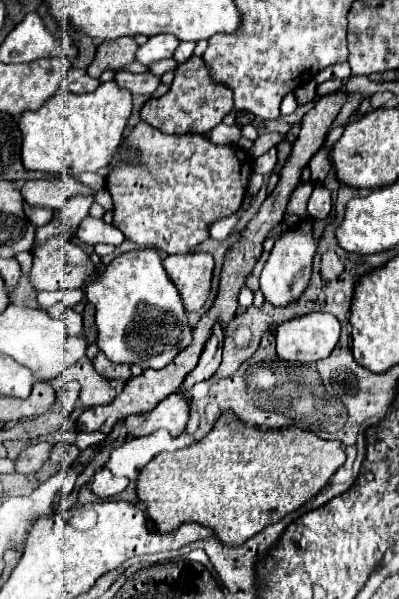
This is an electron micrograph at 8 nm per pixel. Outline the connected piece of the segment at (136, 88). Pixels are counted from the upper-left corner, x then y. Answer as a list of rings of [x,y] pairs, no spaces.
[[[116,72],[116,78],[114,82],[120,86],[120,88],[126,88],[128,92],[132,94],[146,94],[146,96],[152,96],[152,92],[158,88],[160,84],[160,78],[156,78],[154,74],[130,74],[130,72]]]

